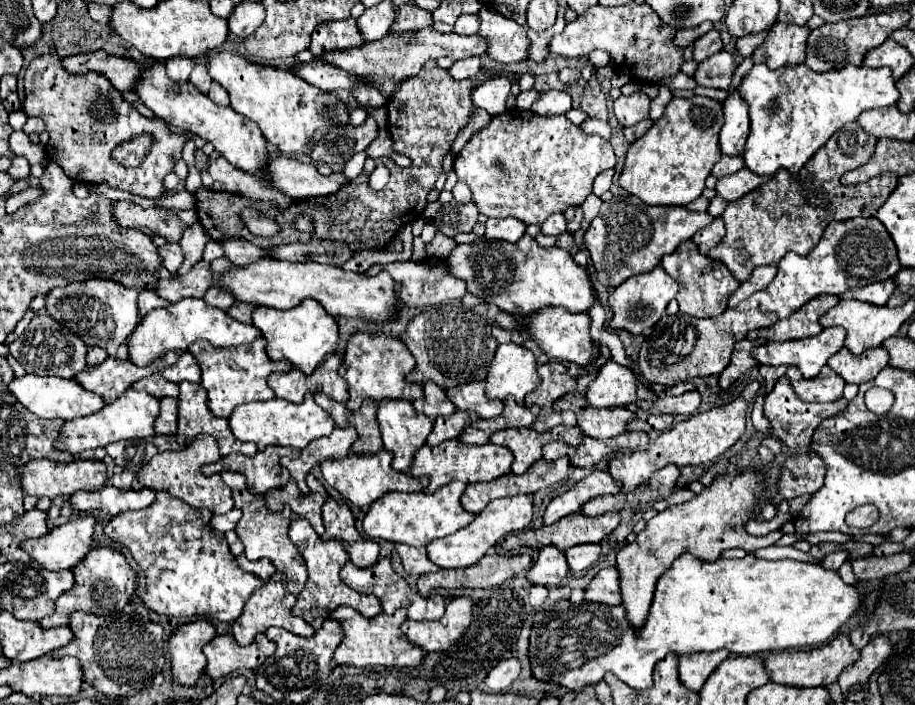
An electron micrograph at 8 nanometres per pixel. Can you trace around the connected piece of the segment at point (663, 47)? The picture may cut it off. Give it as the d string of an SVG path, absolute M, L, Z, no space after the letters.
M626 3L622 7L594 5L574 21L566 23L564 31L554 37L550 51L564 57L588 55L592 49L604 49L612 57L612 67L618 73L626 73L638 83L656 83L666 75L676 75L682 65L682 51L672 43L676 29L662 25L650 5Z

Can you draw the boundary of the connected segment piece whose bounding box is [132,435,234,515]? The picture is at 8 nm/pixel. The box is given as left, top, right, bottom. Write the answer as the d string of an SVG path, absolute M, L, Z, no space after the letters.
M200 435L196 437L190 445L186 445L180 451L164 451L154 455L138 473L136 479L132 483L132 489L152 489L152 491L168 491L174 497L180 497L182 501L186 501L192 507L204 507L210 509L212 513L228 513L234 503L232 503L232 493L226 487L226 483L220 479L220 475L212 475L206 477L202 475L200 467L212 461L218 461L220 453L218 453L218 443L214 437L210 435Z

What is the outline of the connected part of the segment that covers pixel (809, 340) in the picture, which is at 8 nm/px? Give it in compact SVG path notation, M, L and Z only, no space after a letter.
M828 327L816 337L806 337L798 341L776 343L768 341L752 349L752 357L758 363L768 365L794 365L800 369L804 379L814 379L826 361L844 347L846 331L842 327Z

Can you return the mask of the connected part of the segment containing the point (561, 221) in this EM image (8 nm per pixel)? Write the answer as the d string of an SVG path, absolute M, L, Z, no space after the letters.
M562 213L550 215L546 219L546 223L542 223L542 233L546 233L546 235L560 235L564 231L566 231L566 219Z

